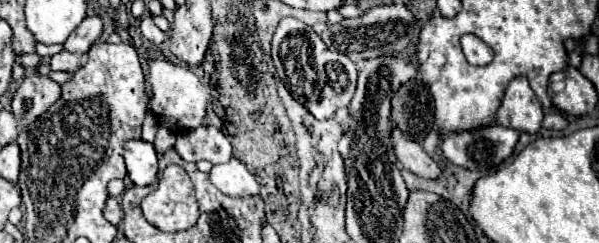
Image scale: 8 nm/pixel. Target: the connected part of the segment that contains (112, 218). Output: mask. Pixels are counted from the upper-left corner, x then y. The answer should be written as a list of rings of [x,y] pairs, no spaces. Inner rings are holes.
[[[109,198],[109,200],[107,200],[105,210],[103,210],[103,216],[105,216],[105,220],[109,220],[111,224],[119,224],[119,222],[121,222],[123,210],[119,208],[119,204],[117,204],[115,198]]]

